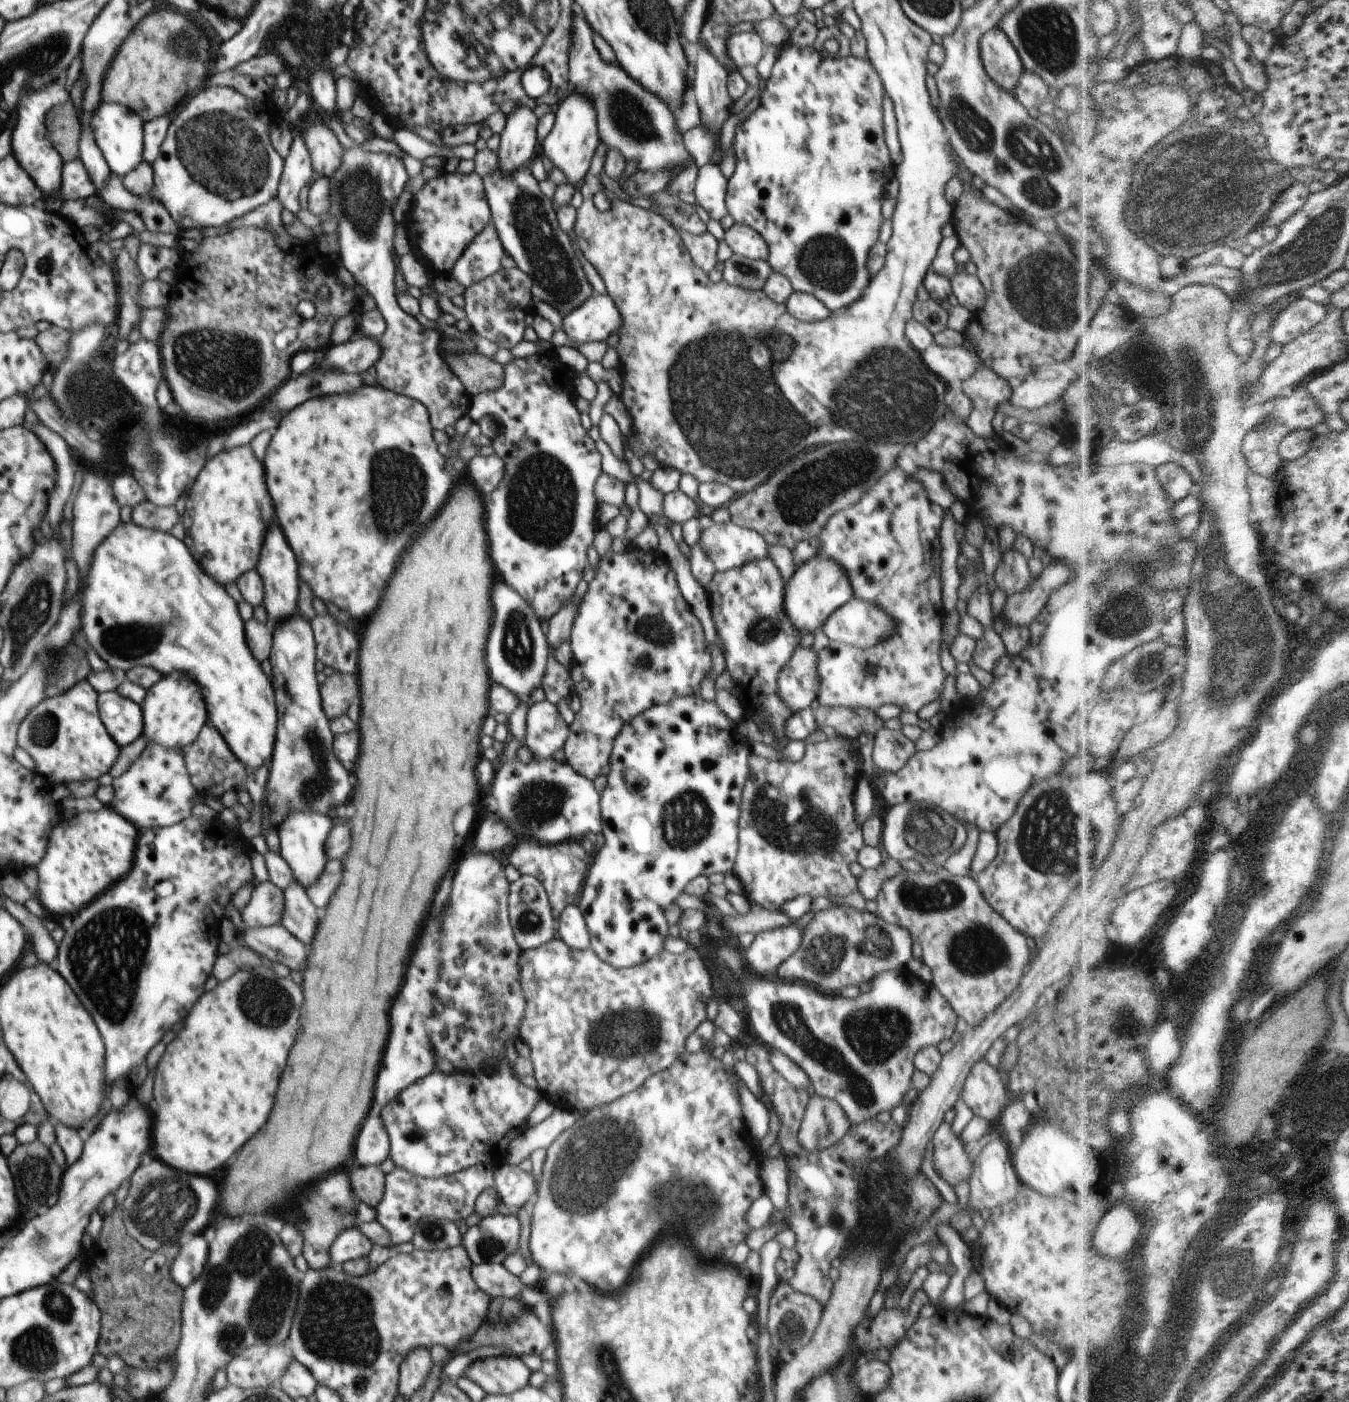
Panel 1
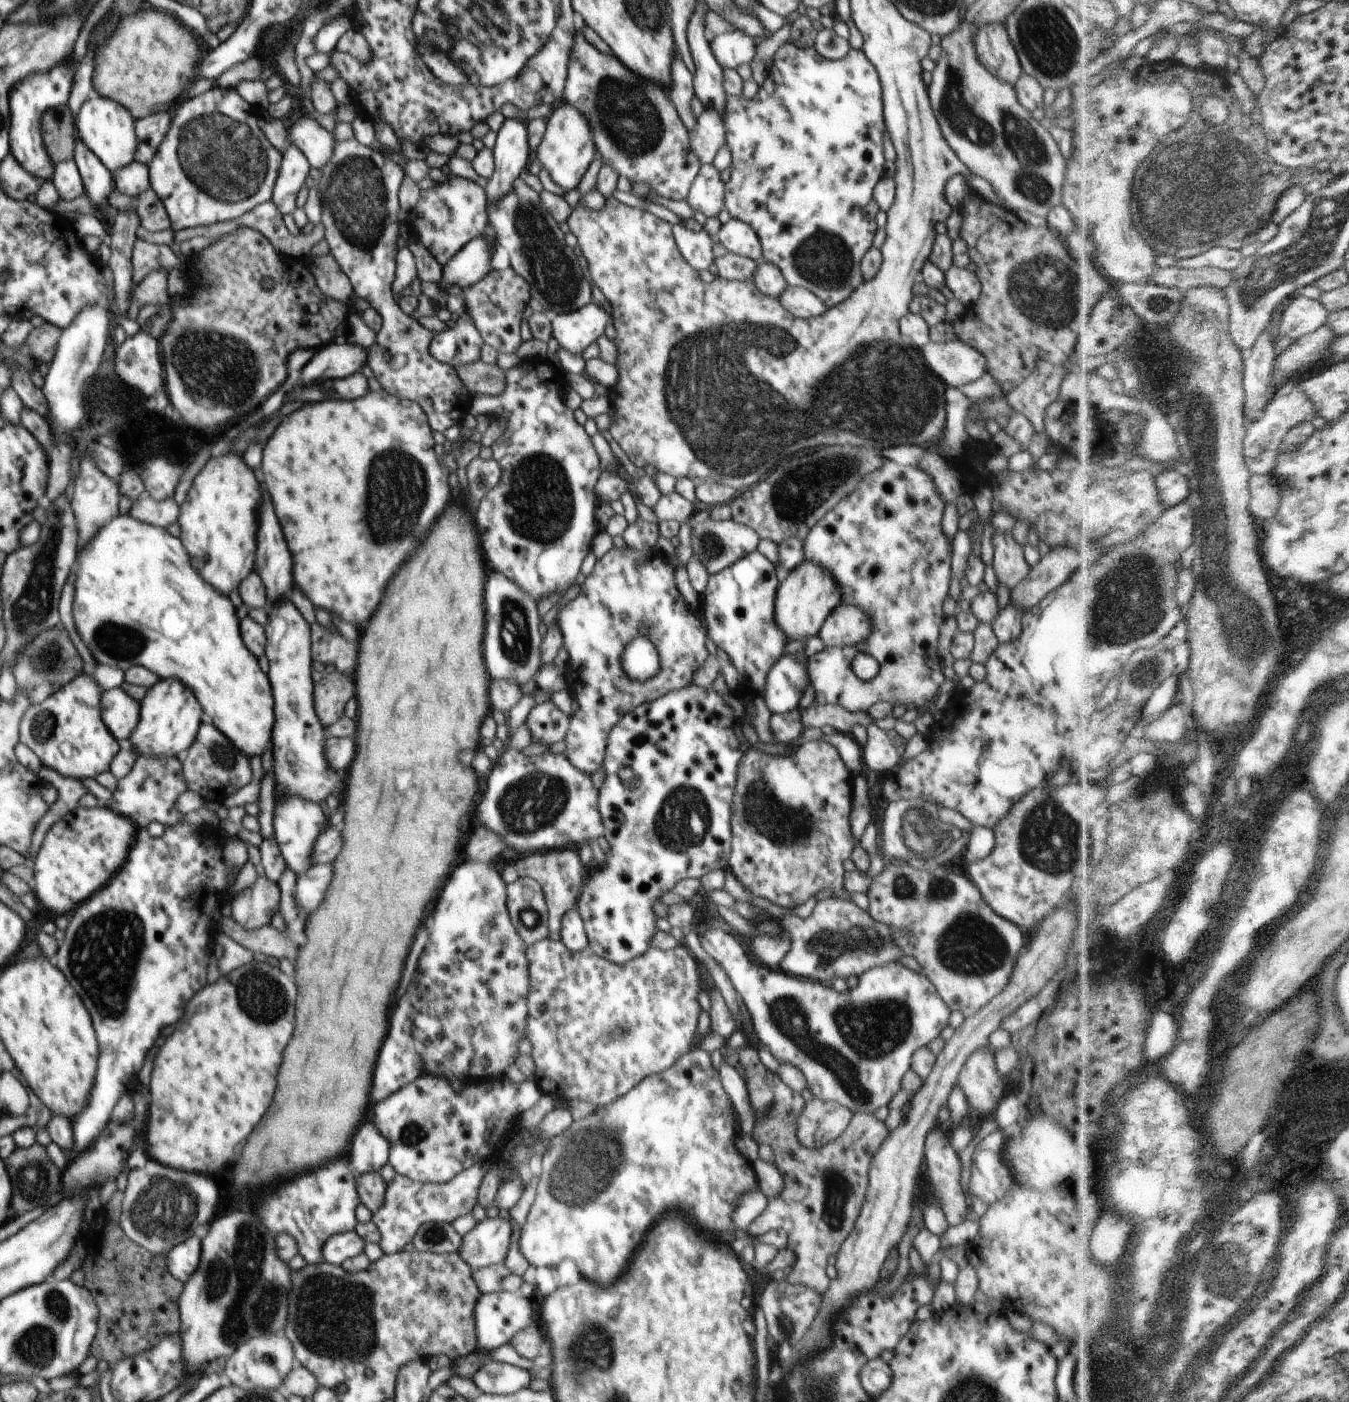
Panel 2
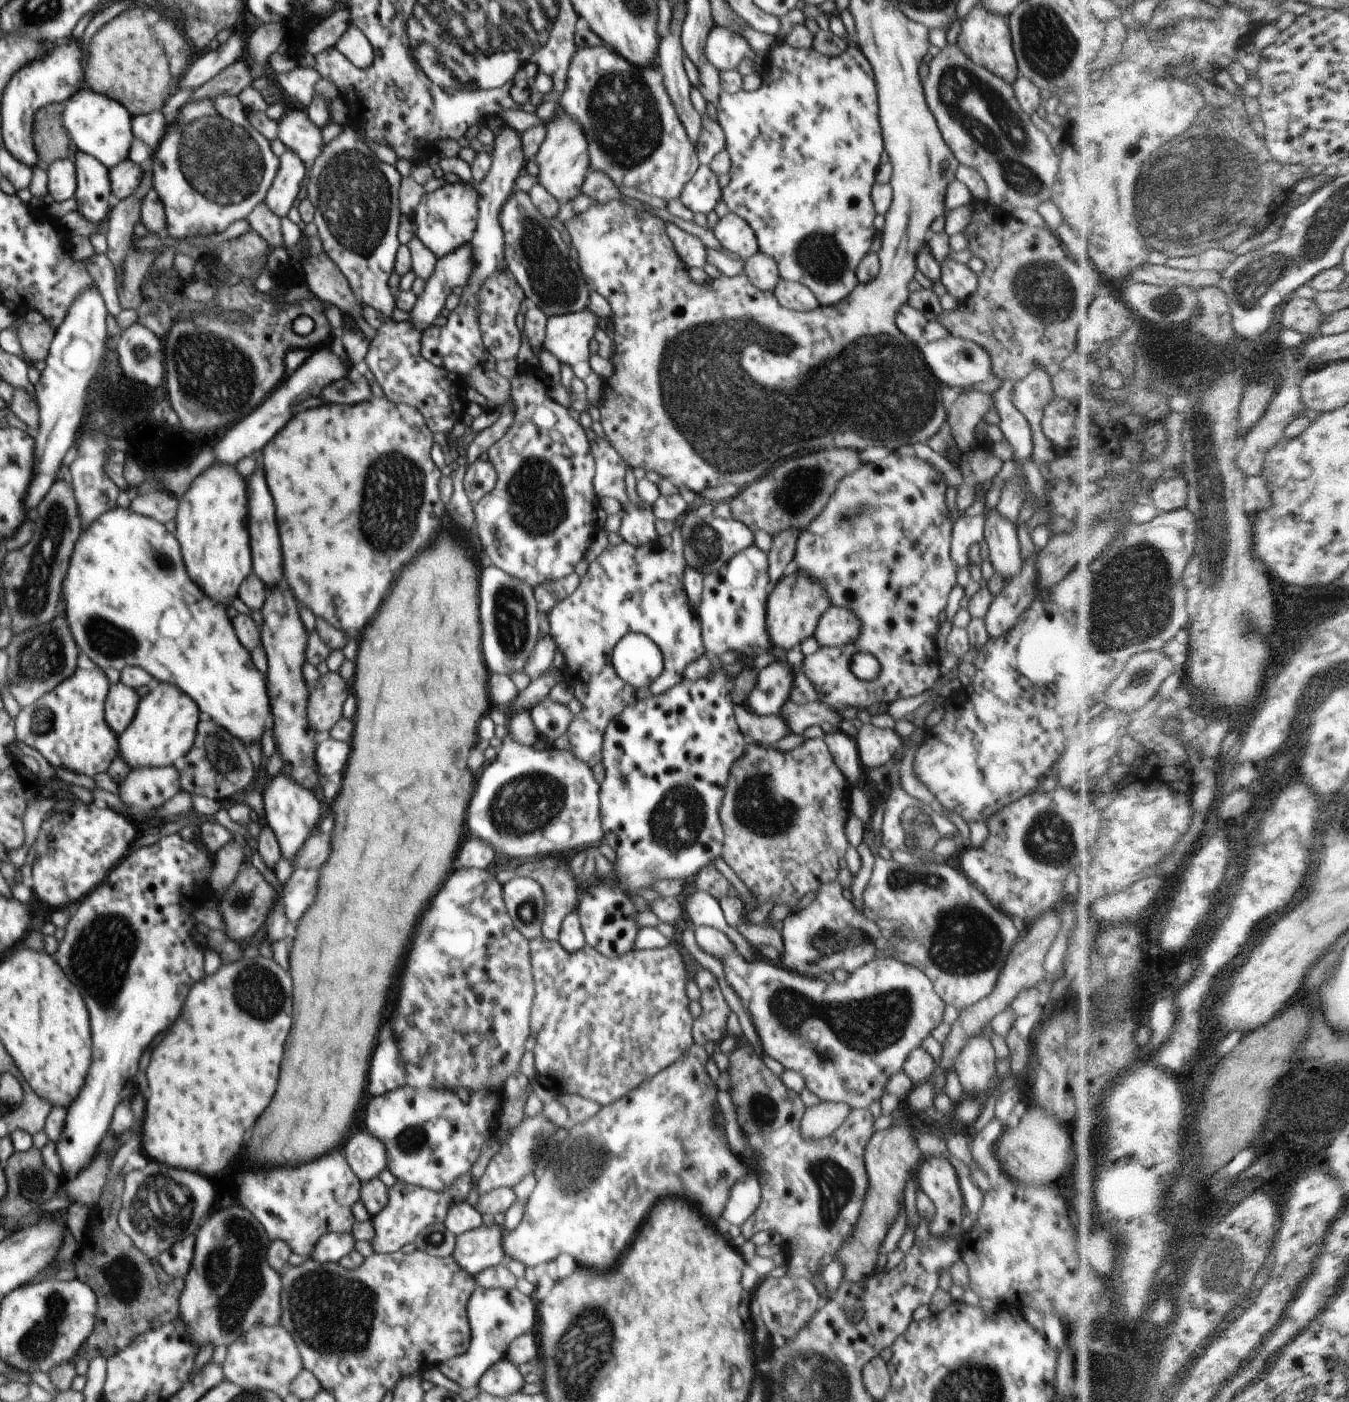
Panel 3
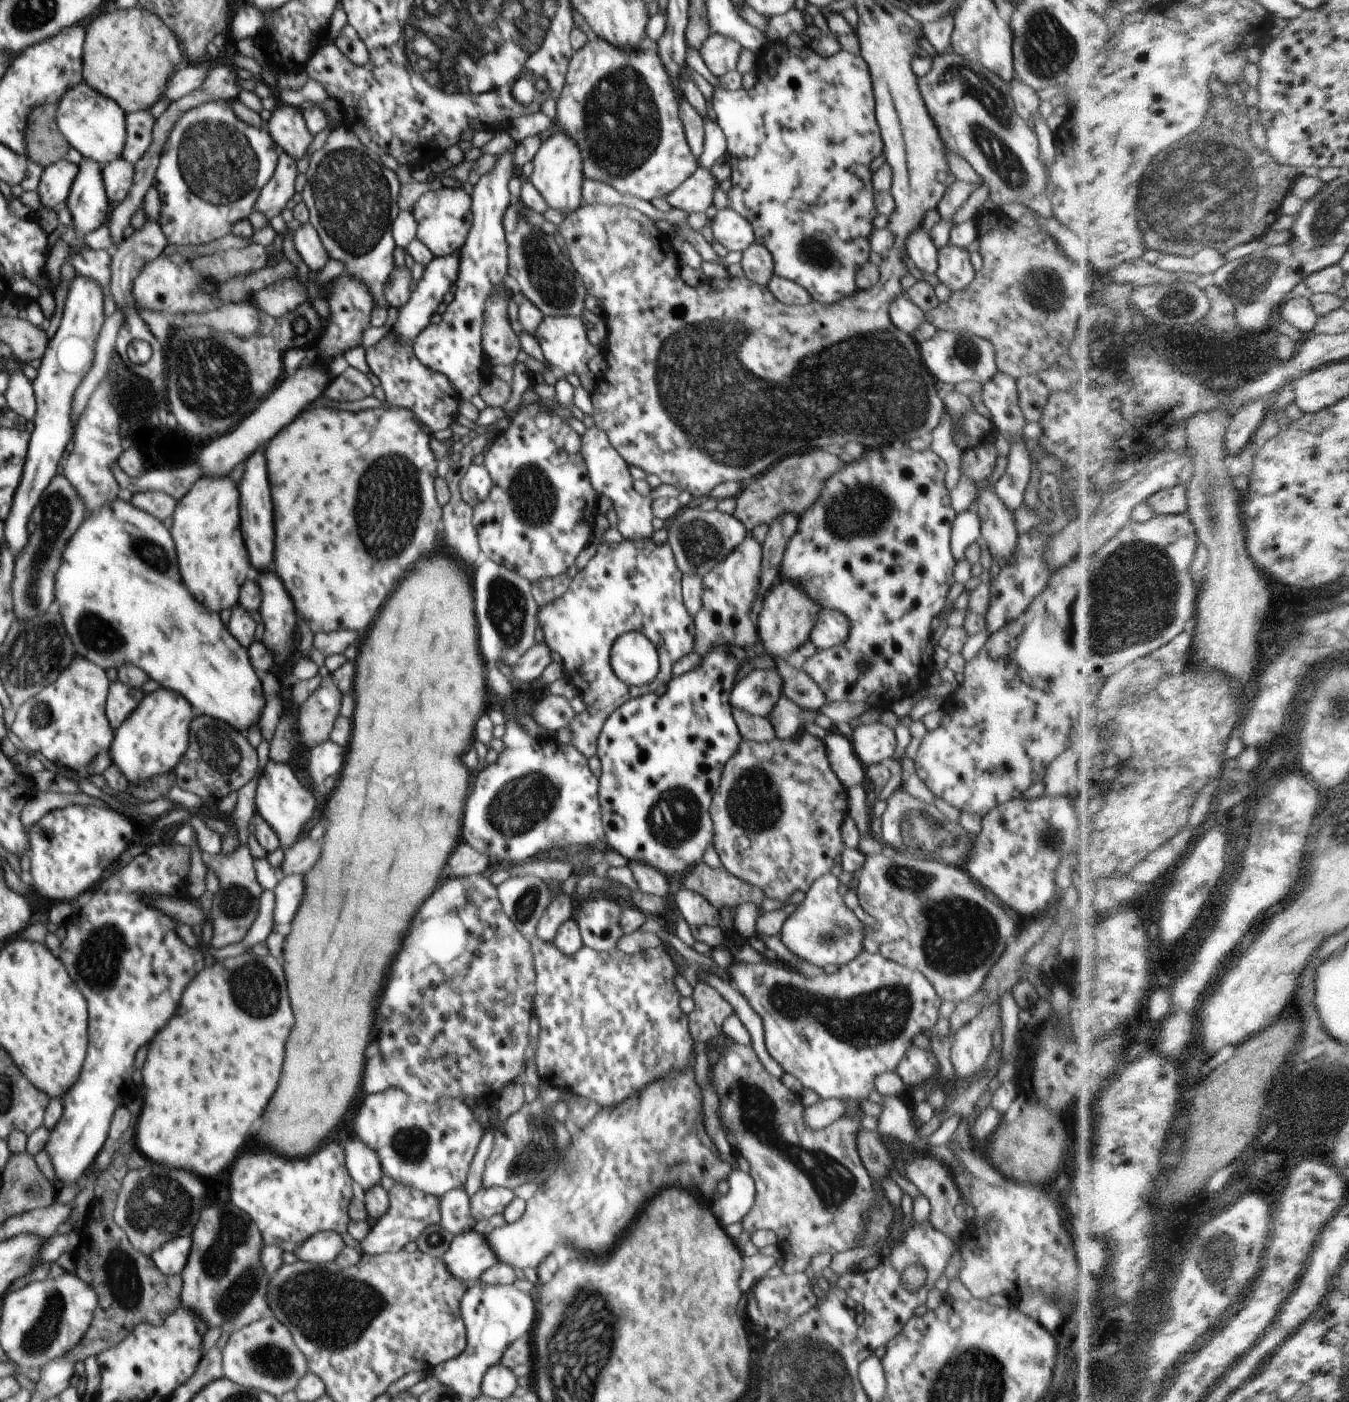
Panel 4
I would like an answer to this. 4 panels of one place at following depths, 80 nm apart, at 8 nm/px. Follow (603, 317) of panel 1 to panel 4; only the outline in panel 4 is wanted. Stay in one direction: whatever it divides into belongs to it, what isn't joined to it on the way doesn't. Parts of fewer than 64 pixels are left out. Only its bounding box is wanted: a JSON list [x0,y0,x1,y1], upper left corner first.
[534,316,600,394]

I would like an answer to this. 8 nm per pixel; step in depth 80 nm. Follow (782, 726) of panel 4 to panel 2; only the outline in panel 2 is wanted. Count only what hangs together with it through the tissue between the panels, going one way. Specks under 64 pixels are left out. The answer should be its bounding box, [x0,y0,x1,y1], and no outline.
[801,702,874,735]

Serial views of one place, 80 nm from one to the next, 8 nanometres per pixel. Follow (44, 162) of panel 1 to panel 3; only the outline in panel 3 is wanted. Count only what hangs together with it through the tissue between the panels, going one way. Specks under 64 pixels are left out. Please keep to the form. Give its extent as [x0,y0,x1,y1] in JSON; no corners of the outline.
[1,38,85,166]

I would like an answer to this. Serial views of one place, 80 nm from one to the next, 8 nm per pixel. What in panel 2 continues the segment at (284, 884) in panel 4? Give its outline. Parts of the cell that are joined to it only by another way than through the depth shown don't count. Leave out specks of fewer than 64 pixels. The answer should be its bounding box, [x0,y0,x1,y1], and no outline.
[295,864,332,914]

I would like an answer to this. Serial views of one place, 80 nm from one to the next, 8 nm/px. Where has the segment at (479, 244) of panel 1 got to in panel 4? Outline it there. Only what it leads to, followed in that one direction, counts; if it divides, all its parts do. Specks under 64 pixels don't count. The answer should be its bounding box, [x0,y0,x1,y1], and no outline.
[390,252,461,341]

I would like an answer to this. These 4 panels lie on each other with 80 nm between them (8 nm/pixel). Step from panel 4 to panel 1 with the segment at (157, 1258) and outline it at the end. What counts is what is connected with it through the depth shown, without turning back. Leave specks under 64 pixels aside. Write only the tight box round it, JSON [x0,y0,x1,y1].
[169,1233,209,1289]

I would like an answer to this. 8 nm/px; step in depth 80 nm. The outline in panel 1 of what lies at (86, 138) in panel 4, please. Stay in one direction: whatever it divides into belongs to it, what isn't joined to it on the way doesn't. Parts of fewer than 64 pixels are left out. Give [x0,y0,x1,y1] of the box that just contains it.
[91,102,145,179]

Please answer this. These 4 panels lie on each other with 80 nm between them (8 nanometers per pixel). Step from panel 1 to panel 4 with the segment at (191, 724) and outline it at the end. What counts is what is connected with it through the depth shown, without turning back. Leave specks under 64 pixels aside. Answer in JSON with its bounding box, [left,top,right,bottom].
[110,687,196,783]

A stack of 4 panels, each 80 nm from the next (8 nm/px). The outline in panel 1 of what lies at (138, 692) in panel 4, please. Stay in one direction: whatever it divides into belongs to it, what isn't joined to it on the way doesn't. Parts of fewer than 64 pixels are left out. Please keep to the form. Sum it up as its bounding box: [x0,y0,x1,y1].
[98,691,144,748]

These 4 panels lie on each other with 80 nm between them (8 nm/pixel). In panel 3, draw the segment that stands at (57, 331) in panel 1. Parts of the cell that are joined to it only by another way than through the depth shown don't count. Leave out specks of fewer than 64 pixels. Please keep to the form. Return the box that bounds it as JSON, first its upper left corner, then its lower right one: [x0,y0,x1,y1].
[18,321,56,364]

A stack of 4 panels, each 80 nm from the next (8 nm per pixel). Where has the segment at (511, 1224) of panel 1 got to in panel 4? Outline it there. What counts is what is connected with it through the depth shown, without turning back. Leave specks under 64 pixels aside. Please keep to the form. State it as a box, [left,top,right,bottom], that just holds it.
[442,1228,499,1287]

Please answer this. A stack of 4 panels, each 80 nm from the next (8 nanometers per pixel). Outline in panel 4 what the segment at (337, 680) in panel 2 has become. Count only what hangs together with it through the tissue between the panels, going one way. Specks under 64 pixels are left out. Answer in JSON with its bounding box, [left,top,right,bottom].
[297,674,342,749]

